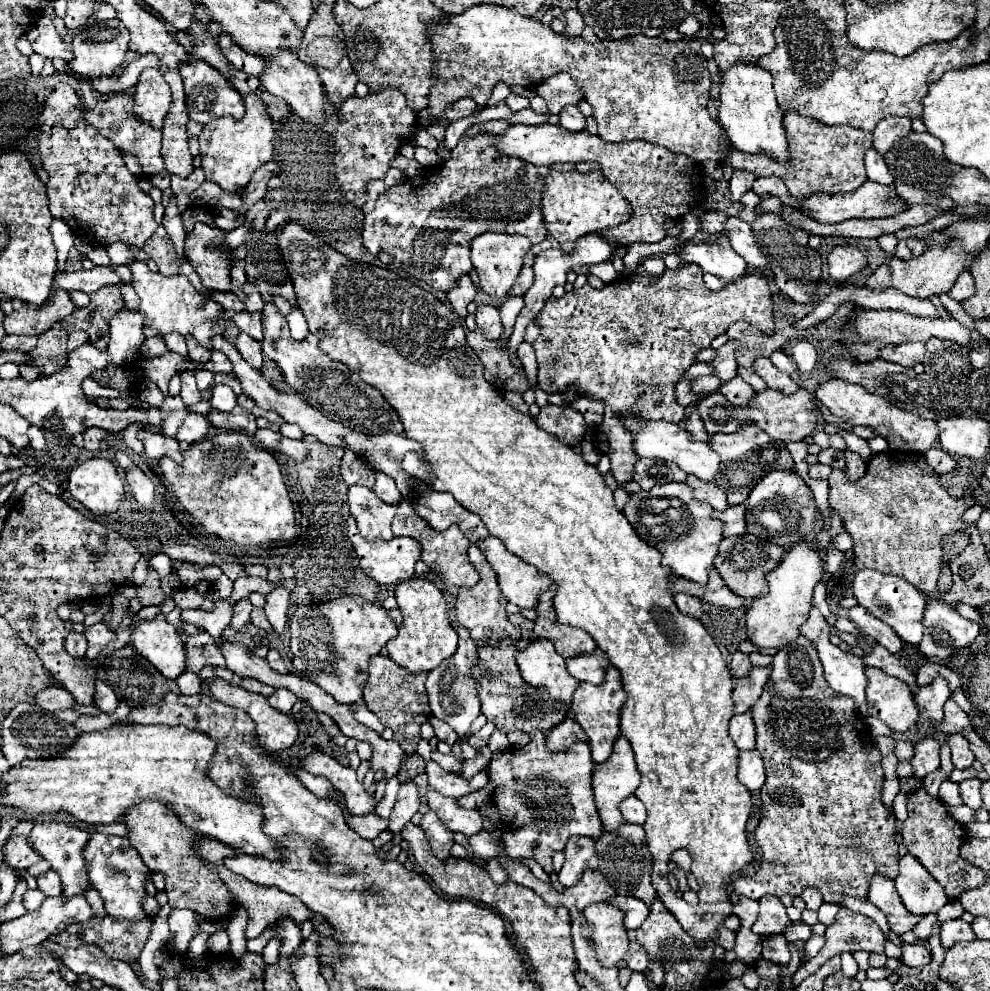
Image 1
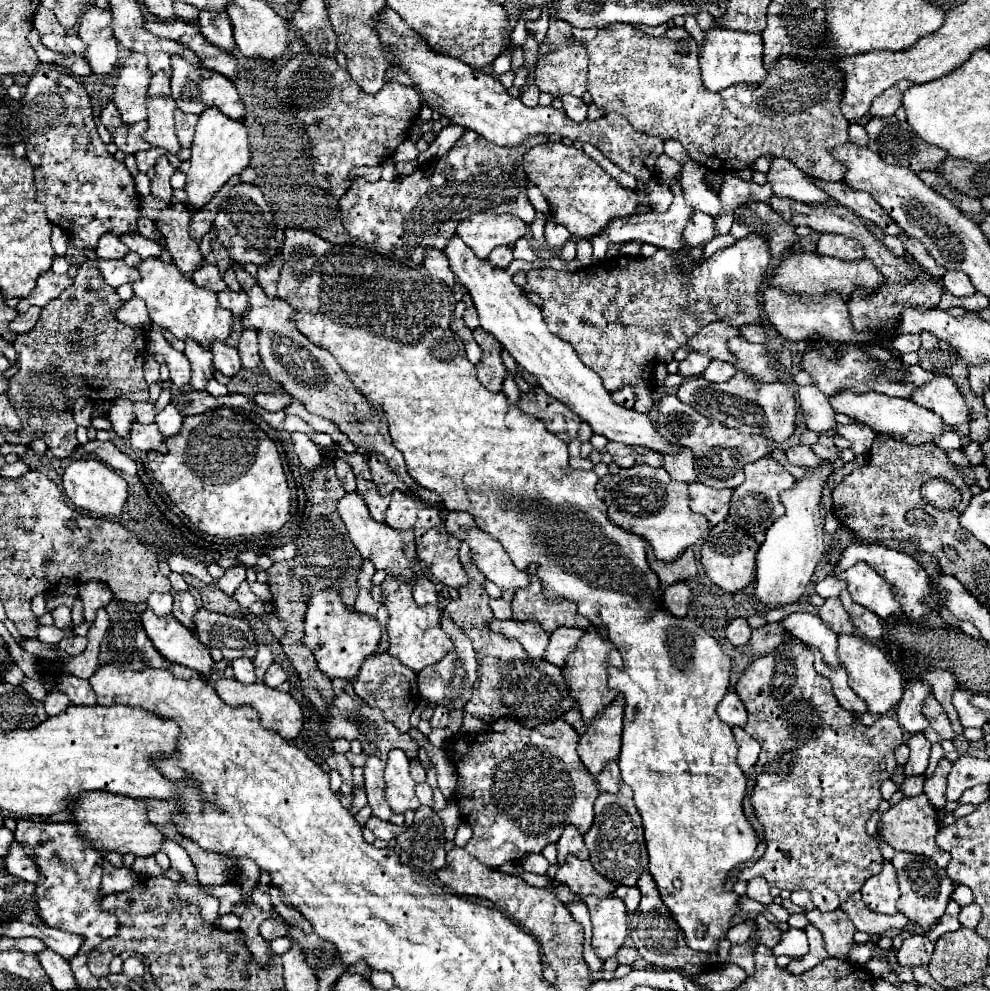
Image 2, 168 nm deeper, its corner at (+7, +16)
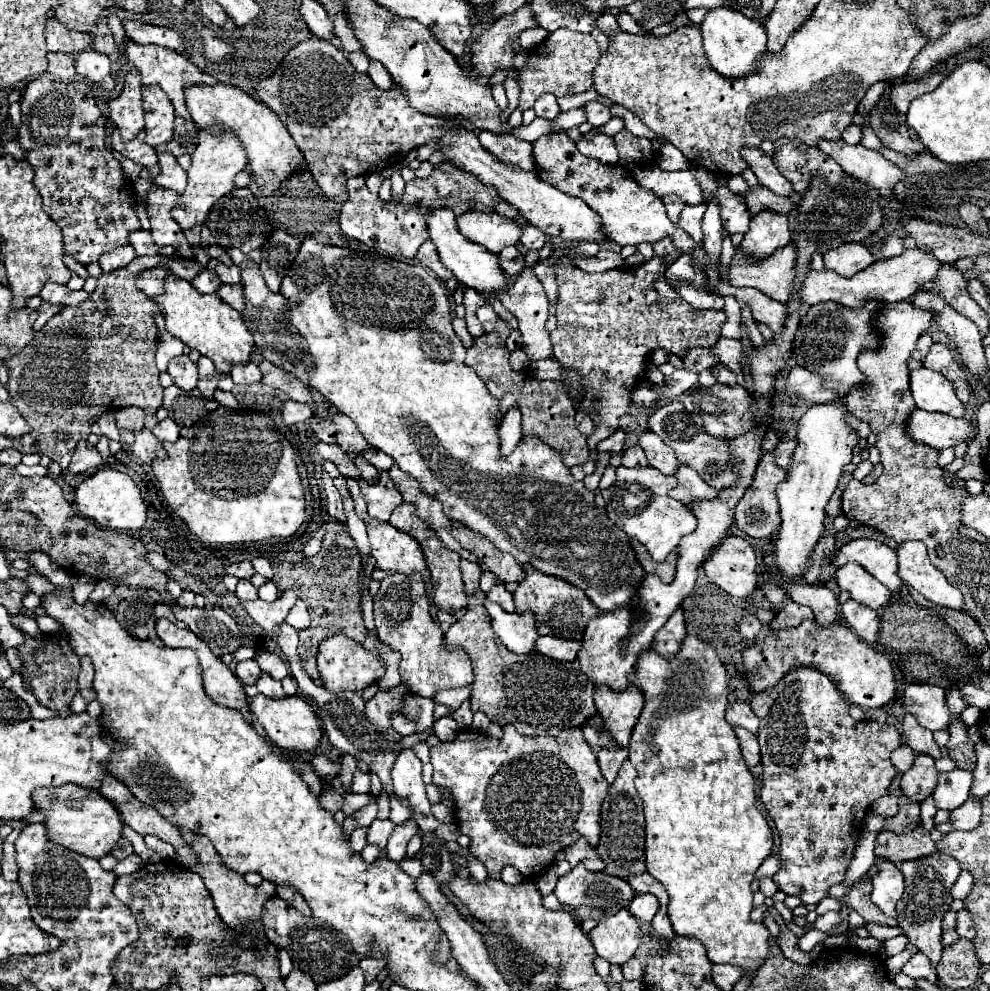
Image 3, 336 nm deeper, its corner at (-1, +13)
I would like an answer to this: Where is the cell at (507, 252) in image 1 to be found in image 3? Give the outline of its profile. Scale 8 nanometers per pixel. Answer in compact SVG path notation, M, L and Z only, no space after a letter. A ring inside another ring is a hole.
M468 211L468 215L456 217L456 227L466 239L486 247L492 253L500 253L504 247L516 245L522 235L522 229L510 217L502 217L494 211Z

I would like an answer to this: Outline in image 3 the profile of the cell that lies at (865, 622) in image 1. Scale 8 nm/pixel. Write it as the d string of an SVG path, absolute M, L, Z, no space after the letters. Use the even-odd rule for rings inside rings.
M848 599L846 603L840 605L840 613L846 621L846 625L866 643L874 643L876 635L878 635L878 615L874 609L868 609L852 599Z

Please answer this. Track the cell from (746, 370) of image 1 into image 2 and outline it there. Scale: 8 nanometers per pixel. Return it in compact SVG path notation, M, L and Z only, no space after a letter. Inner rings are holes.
M720 320L720 322L712 322L704 326L698 334L694 334L690 338L690 344L692 344L692 350L696 352L704 352L704 354L710 354L712 358L732 364L734 356L728 348L728 340L732 336L740 336L740 328Z

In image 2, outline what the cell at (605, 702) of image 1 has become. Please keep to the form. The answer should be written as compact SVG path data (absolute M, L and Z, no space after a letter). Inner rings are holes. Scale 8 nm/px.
M592 628L592 630L586 630L576 652L572 656L568 656L566 666L562 668L562 674L570 688L570 698L580 706L580 714L586 724L590 724L600 712L604 712L604 708L610 706L614 702L614 698L618 696L616 690L608 688L608 668L610 666L622 668L622 656L614 648L614 644L606 640L604 630Z

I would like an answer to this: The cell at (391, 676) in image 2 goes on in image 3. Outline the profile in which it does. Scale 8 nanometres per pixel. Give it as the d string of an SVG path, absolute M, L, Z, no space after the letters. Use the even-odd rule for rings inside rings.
M404 683L394 689L394 691L378 691L364 709L364 715L368 721L380 725L380 727L390 727L390 713L400 711L402 707L402 695L408 693Z

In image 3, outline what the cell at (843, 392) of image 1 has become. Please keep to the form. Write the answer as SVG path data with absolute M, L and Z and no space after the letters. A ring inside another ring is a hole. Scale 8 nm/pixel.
M916 409L908 419L908 433L918 443L944 449L968 443L974 433L974 425L964 417L948 417L944 413L926 413Z

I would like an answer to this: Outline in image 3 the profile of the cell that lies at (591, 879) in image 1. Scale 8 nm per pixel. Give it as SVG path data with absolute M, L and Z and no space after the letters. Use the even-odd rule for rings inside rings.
M580 863L568 875L558 879L554 895L558 897L560 905L572 907L580 919L596 919L596 921L600 921L606 915L612 915L612 913L616 913L620 909L626 909L630 905L630 901L634 899L636 891L632 891L632 887L624 879L608 875L604 871L602 873L590 873Z

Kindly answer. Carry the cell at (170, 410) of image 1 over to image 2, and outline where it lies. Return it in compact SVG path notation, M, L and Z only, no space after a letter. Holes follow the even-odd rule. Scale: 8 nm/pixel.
M152 400L136 402L134 404L134 412L136 412L136 420L138 422L154 422L156 420L156 412L154 412L154 402Z

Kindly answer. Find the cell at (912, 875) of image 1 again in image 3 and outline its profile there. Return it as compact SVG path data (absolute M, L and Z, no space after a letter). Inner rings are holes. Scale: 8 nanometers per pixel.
M932 853L924 859L904 861L900 871L904 873L906 889L898 903L898 915L900 915L900 917L896 917L898 927L904 929L904 935L908 937L910 945L914 949L922 951L930 959L932 967L936 967L940 961L942 949L944 949L940 943L940 935L942 935L940 919L950 909L950 903L952 903L950 889L960 875L960 865L956 863L956 859L950 859L944 853Z

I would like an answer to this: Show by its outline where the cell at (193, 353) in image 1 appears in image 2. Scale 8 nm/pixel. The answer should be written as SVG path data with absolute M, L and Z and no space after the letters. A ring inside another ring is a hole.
M186 338L184 344L186 344L184 354L188 356L188 360L190 360L190 364L192 364L192 380L190 380L190 384L192 384L192 388L196 388L196 390L204 390L206 380L212 378L212 372L214 372L212 354L210 354L210 350L202 348L202 346L200 346L196 340L192 340L192 338Z

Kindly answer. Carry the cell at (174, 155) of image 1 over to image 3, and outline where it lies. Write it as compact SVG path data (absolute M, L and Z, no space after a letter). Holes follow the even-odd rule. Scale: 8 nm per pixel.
M148 85L142 89L142 107L144 107L144 119L146 119L146 143L156 147L162 143L168 143L172 139L172 125L174 125L174 111L172 103L168 103L168 97L160 87Z

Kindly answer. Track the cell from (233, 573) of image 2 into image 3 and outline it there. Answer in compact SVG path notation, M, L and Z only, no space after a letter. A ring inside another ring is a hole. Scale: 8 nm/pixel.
M240 561L240 563L234 563L230 567L226 567L226 573L238 577L238 579L250 579L254 575L254 567L250 561Z

